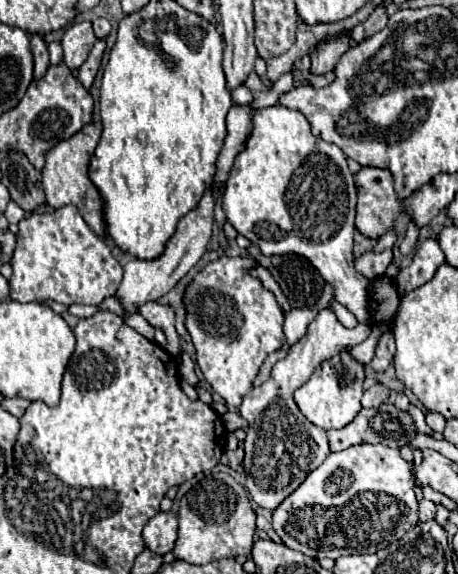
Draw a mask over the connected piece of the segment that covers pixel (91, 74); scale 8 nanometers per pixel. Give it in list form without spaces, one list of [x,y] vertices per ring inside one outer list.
[[[98,39],[98,41],[94,43],[94,47],[92,47],[92,51],[90,51],[90,55],[88,55],[88,59],[86,59],[86,61],[82,63],[82,67],[78,69],[78,79],[80,79],[80,83],[82,83],[86,89],[90,89],[90,85],[92,85],[92,81],[94,81],[98,69],[100,69],[100,61],[102,61],[104,49],[106,49],[106,41]]]

